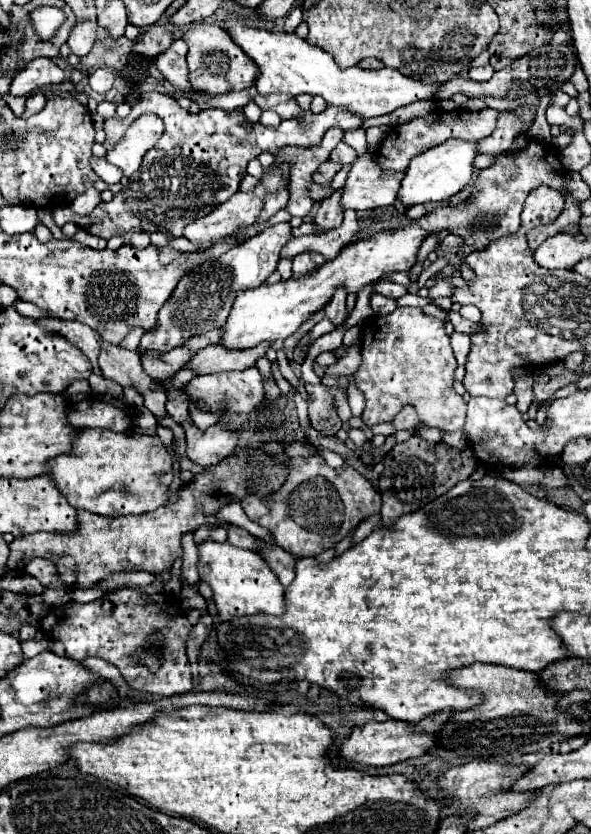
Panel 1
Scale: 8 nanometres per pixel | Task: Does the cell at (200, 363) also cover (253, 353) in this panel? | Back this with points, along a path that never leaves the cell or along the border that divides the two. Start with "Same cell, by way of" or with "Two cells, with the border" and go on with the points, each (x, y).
Same cell, by way of (226, 360)

